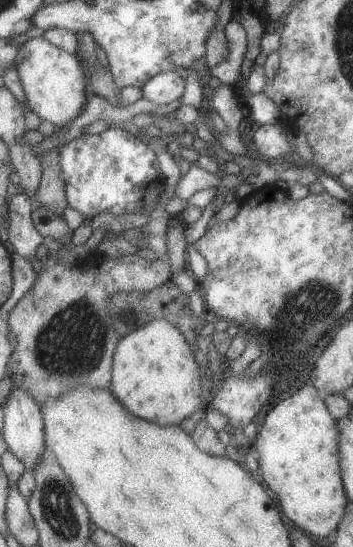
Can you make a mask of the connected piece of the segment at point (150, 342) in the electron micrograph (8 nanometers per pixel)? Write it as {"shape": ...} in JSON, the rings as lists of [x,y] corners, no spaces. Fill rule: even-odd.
{"shape":[[[153,319],[123,336],[113,356],[112,389],[125,409],[155,425],[184,425],[195,411],[204,409],[208,396],[201,383],[202,368],[179,329],[166,319]]]}

